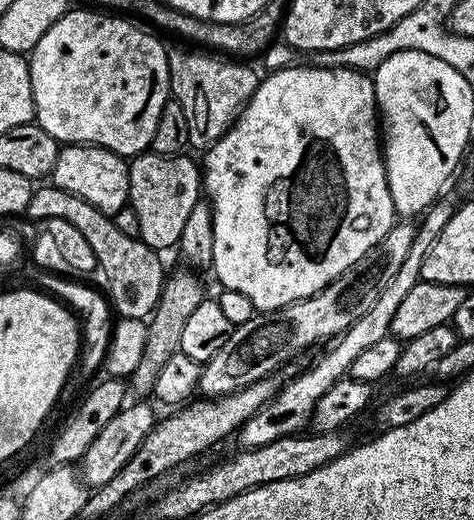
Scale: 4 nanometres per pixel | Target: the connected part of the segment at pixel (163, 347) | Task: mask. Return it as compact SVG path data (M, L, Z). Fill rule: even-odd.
M183 270L176 272L165 279L160 297L156 303L156 308L151 316L147 317L146 323L146 346L142 350L142 358L138 361L138 367L130 377L130 392L136 398L148 398L153 395L153 388L162 374L163 367L166 366L171 356L180 350L182 342L182 330L186 327L186 321L189 320L190 314L198 310L200 303L206 299L204 284L199 280L197 273L192 270Z

